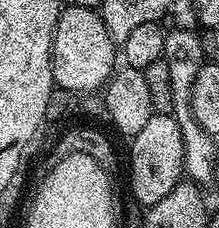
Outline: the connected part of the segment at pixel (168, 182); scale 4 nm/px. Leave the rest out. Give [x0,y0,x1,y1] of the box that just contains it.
[128,112,185,207]

